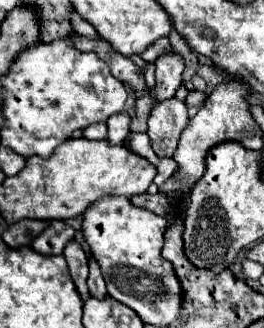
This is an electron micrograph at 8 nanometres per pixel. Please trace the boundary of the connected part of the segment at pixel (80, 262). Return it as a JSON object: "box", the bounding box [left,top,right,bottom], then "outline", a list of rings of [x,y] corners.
{"box":[64,239,88,301],"outline":[[[72,239],[66,243],[66,249],[64,249],[64,257],[68,261],[68,267],[70,267],[70,273],[72,273],[72,279],[78,287],[78,293],[80,297],[86,301],[86,295],[88,295],[88,287],[86,287],[86,275],[88,275],[88,267],[86,267],[86,253],[84,253],[84,247]]]}

